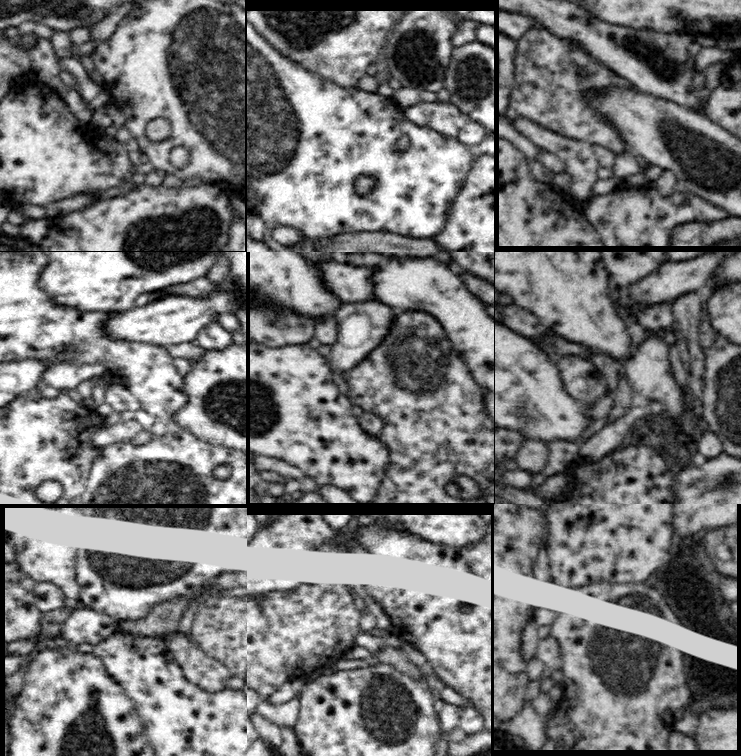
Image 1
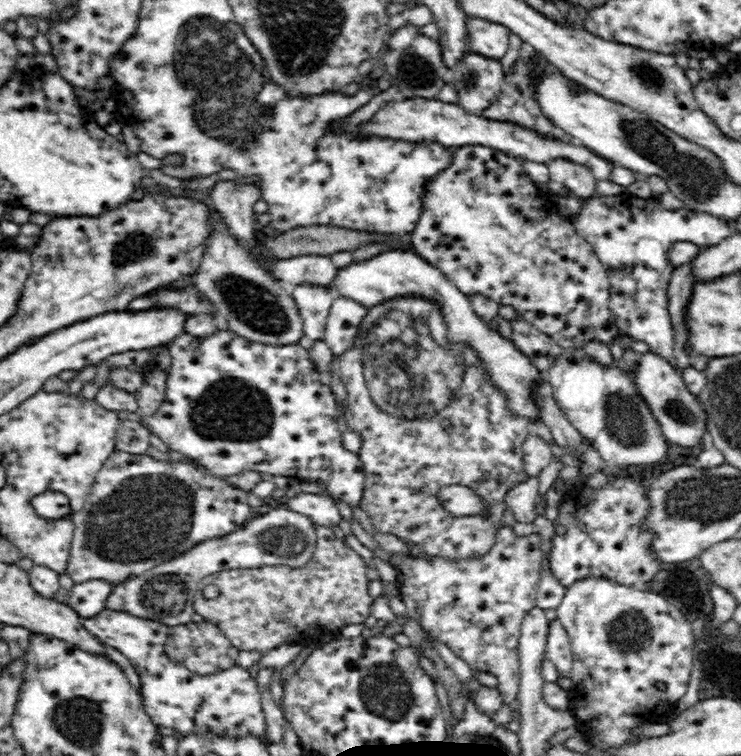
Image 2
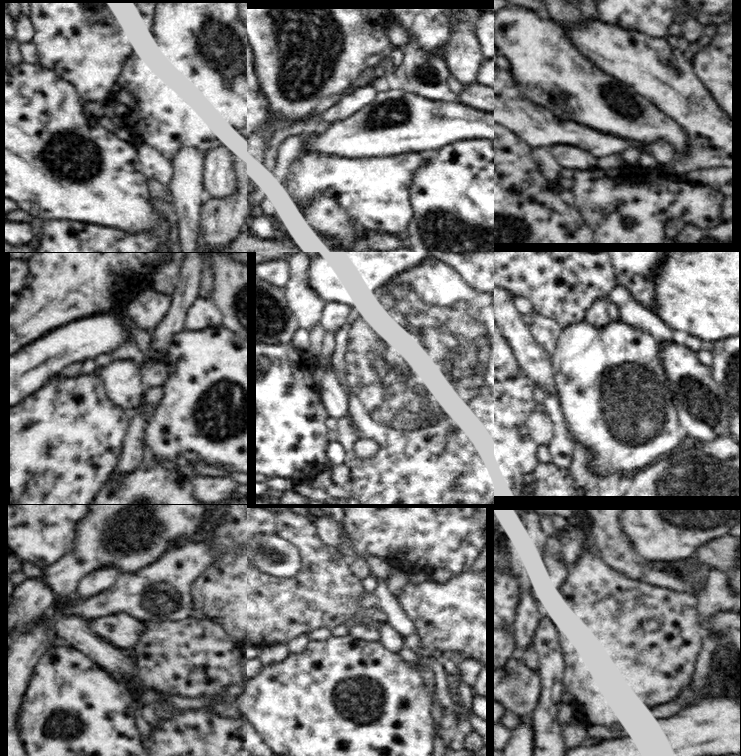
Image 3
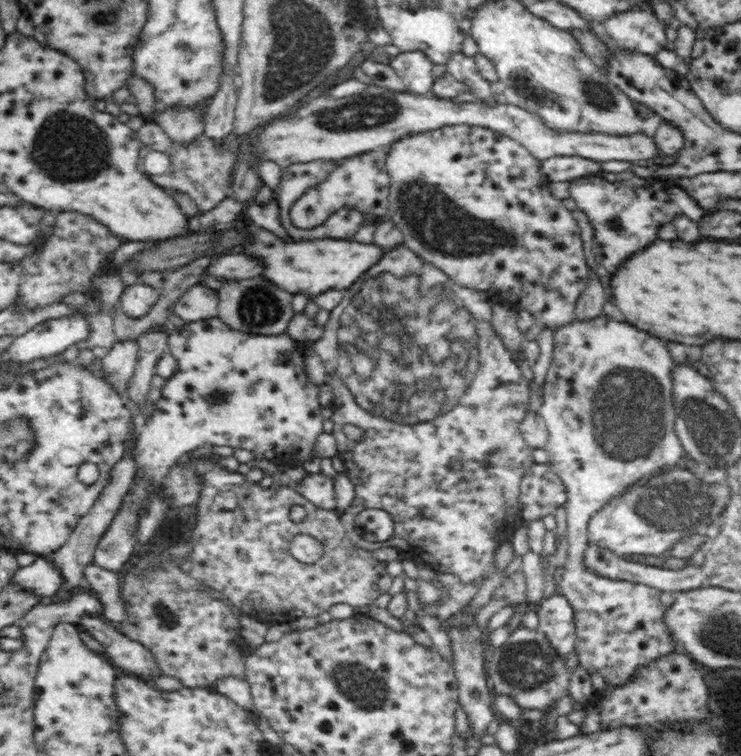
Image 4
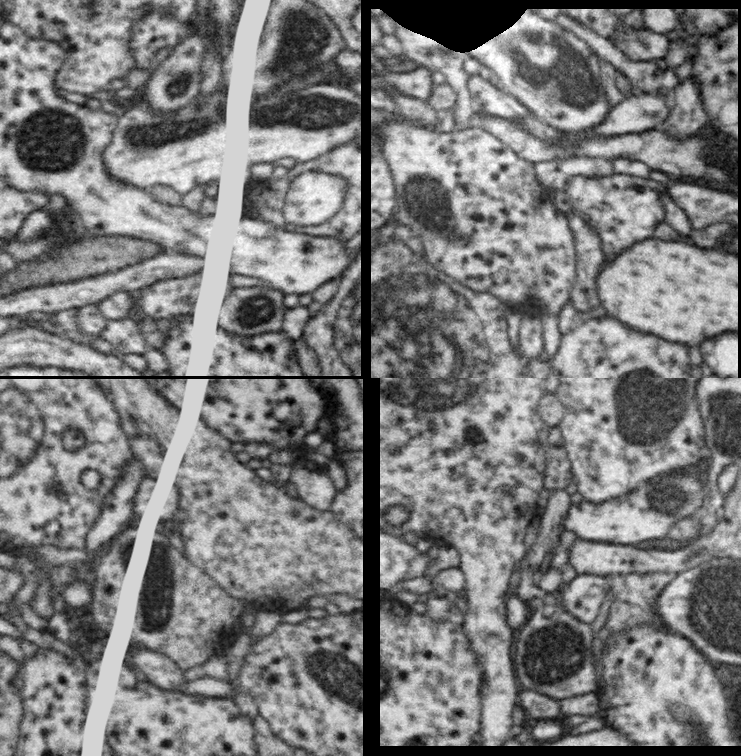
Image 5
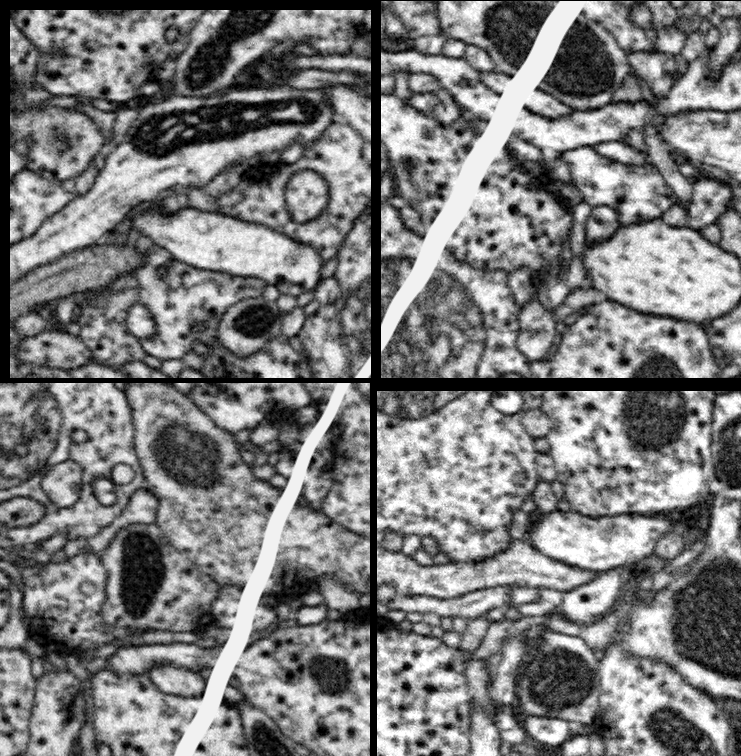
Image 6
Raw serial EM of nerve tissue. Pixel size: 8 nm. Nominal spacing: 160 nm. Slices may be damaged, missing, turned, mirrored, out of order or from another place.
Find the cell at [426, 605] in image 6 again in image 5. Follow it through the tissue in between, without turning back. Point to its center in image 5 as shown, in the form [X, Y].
[551, 521]

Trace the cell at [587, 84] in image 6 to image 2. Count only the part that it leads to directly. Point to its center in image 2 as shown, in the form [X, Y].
[697, 177]

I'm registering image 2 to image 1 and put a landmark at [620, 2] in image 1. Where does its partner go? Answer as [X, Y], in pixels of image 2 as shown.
[612, 27]

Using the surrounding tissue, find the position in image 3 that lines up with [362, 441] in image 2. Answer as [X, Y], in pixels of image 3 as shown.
[361, 447]

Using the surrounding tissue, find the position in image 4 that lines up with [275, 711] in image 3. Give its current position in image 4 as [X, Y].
[295, 699]

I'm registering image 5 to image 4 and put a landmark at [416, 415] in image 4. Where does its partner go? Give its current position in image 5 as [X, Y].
[439, 408]

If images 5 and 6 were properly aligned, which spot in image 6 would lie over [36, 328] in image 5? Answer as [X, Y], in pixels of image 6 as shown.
[61, 340]

